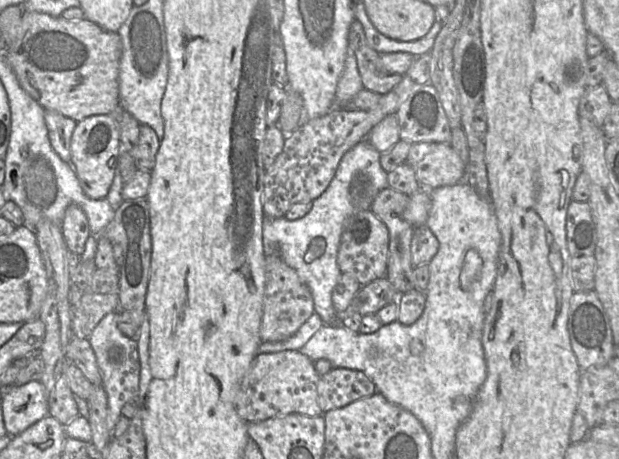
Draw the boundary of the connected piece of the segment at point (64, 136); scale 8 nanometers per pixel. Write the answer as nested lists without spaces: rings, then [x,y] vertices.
[[[50,110],[45,111],[44,119],[51,146],[63,161],[71,164],[70,141],[77,122]]]

